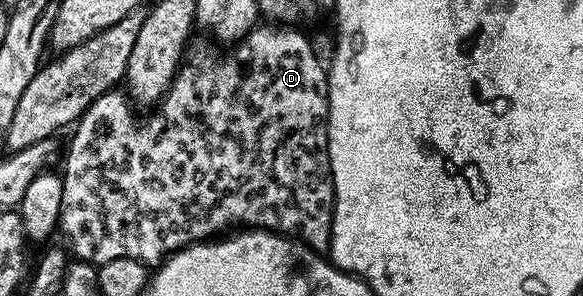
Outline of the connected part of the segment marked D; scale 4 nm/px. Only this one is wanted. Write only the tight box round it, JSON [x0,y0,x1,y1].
[58,22,334,266]

